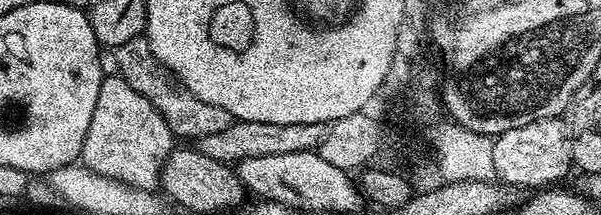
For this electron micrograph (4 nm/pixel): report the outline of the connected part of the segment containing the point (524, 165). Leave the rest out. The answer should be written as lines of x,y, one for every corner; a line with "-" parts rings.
559,117
542,119
529,121
529,125
517,125
508,131
498,132
493,139
493,169
494,178
511,189
543,189
563,181
563,178
573,171
571,139
567,136
566,122

